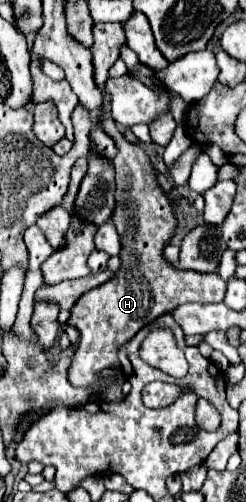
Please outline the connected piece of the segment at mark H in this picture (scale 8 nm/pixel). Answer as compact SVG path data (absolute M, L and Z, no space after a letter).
M94 23L94 45L90 47L94 57L94 81L104 95L100 129L114 139L118 149L112 161L116 181L116 207L110 221L120 235L122 265L114 273L114 277L106 281L106 285L86 291L74 303L74 309L70 309L68 323L80 331L80 343L68 371L68 381L74 387L98 385L96 373L106 367L118 367L118 349L160 315L176 309L182 303L220 303L226 293L226 281L218 273L174 269L174 265L164 259L164 247L178 227L172 201L166 191L160 189L156 169L150 163L148 155L138 145L126 141L124 135L116 129L116 123L110 117L110 97L106 97L108 69L118 59L120 47L124 43L126 37L118 23Z

